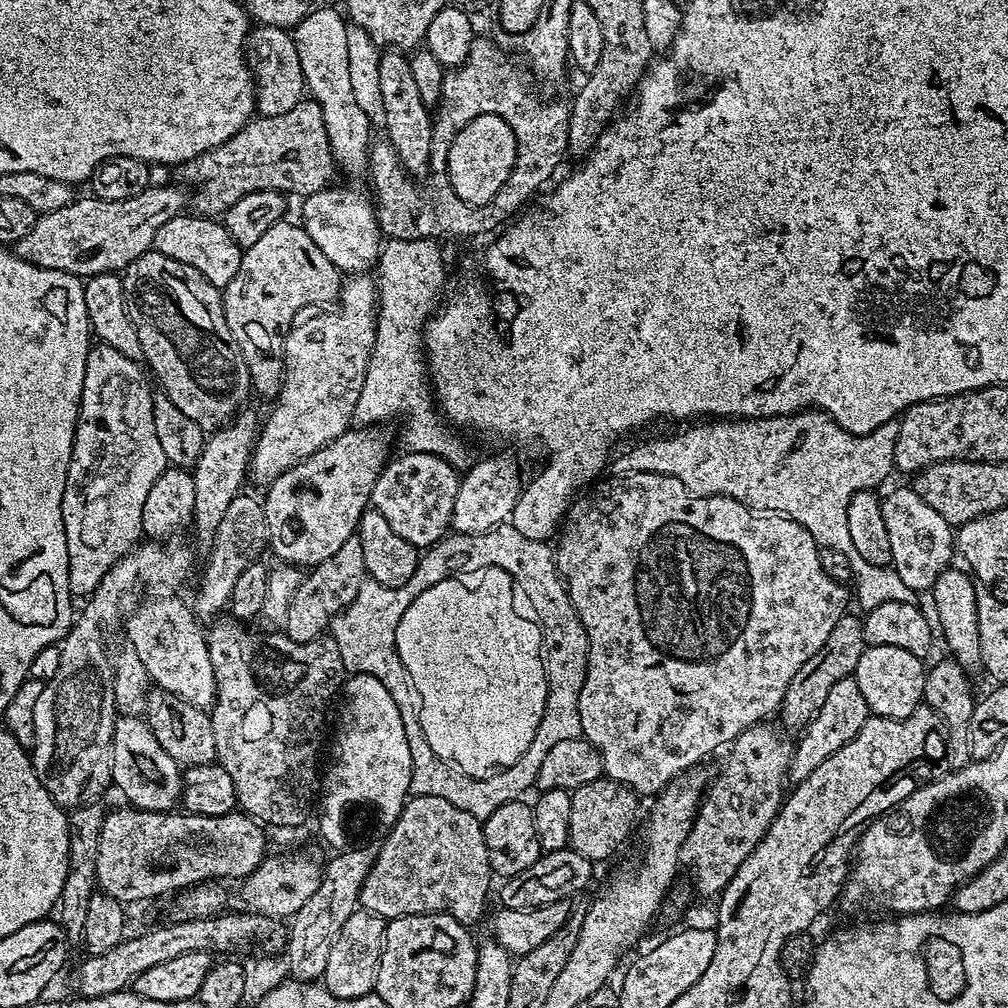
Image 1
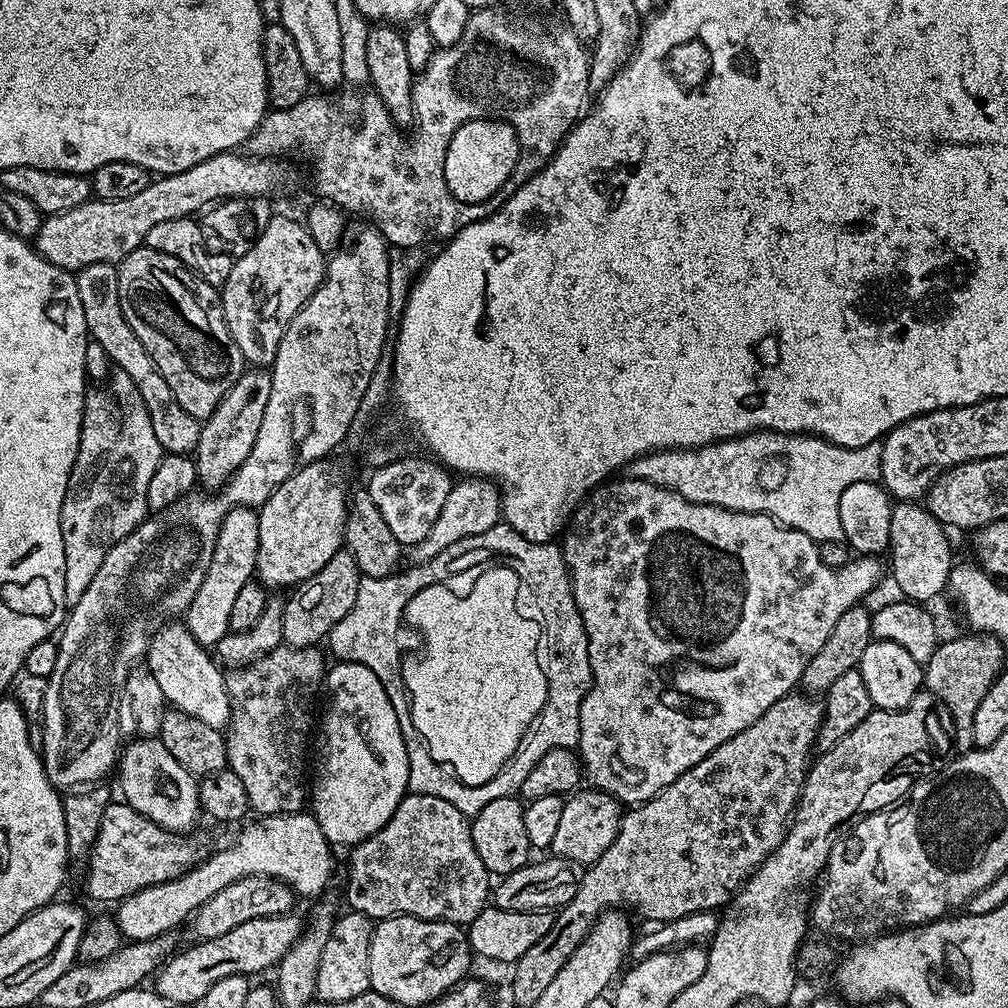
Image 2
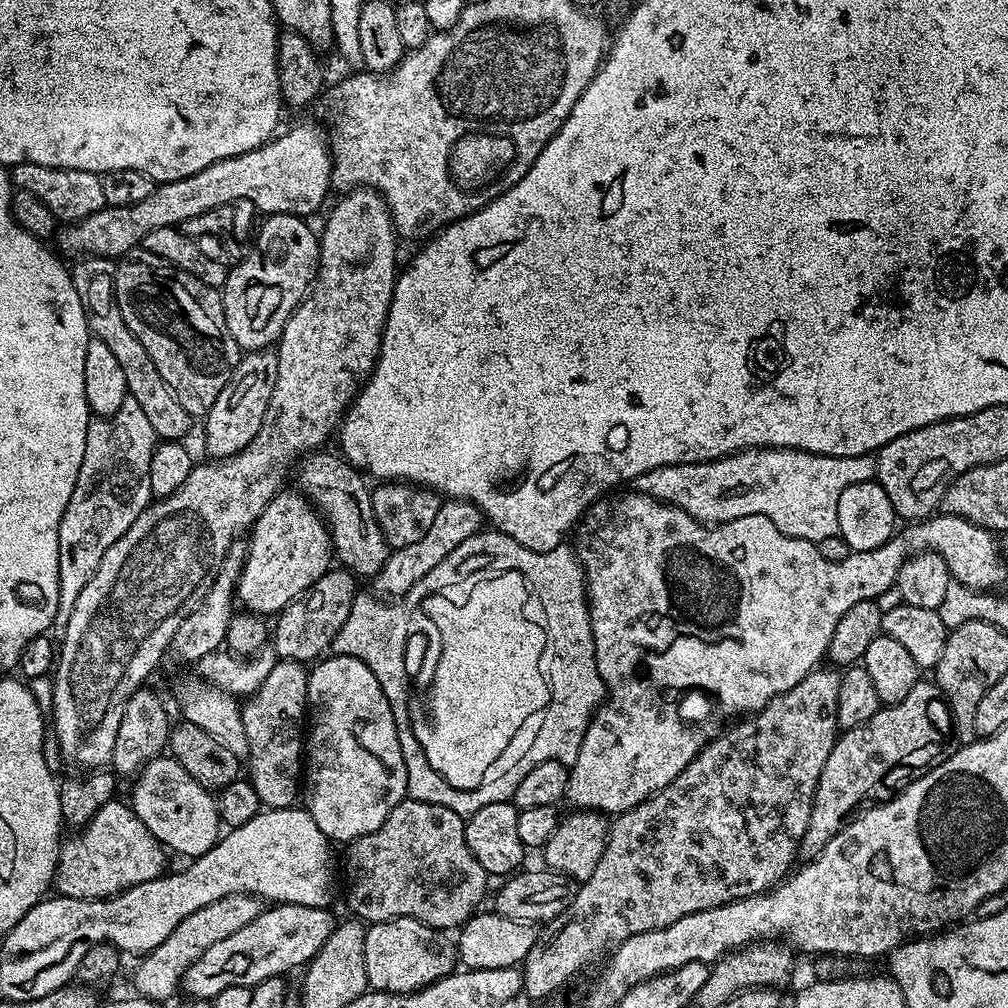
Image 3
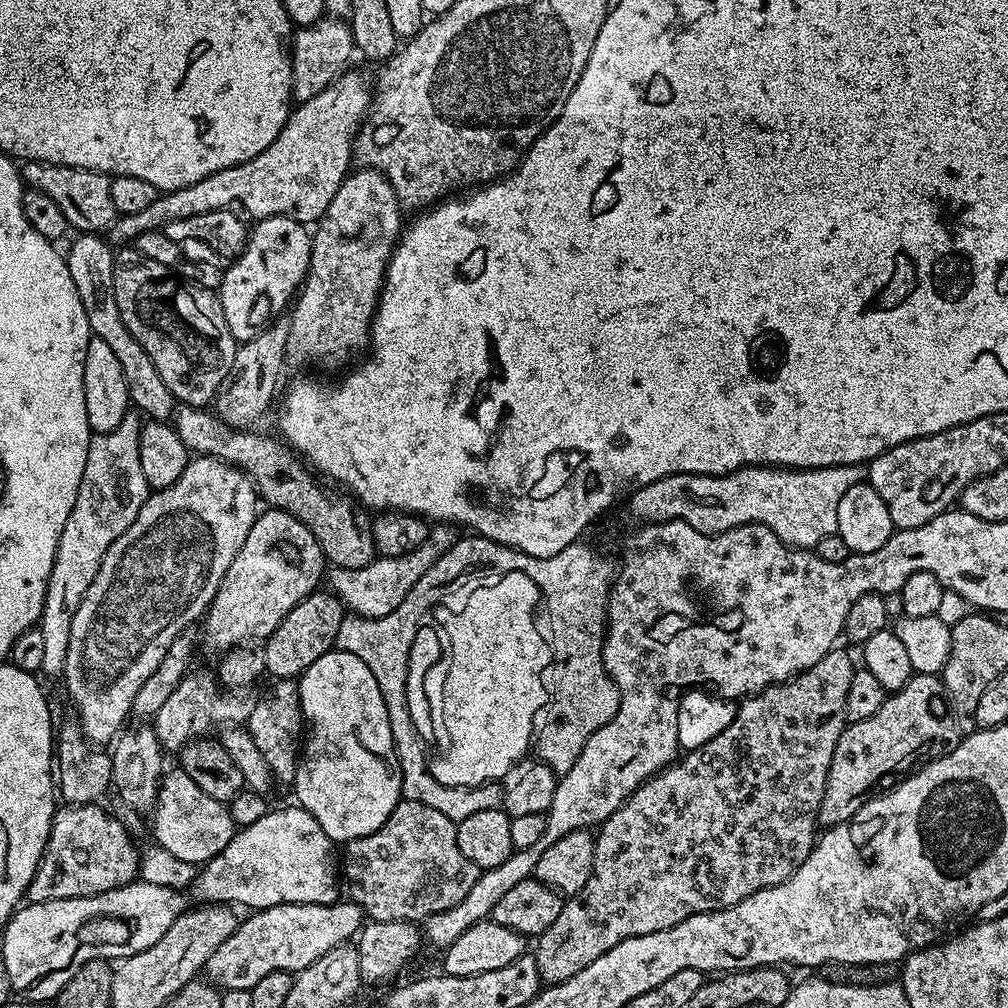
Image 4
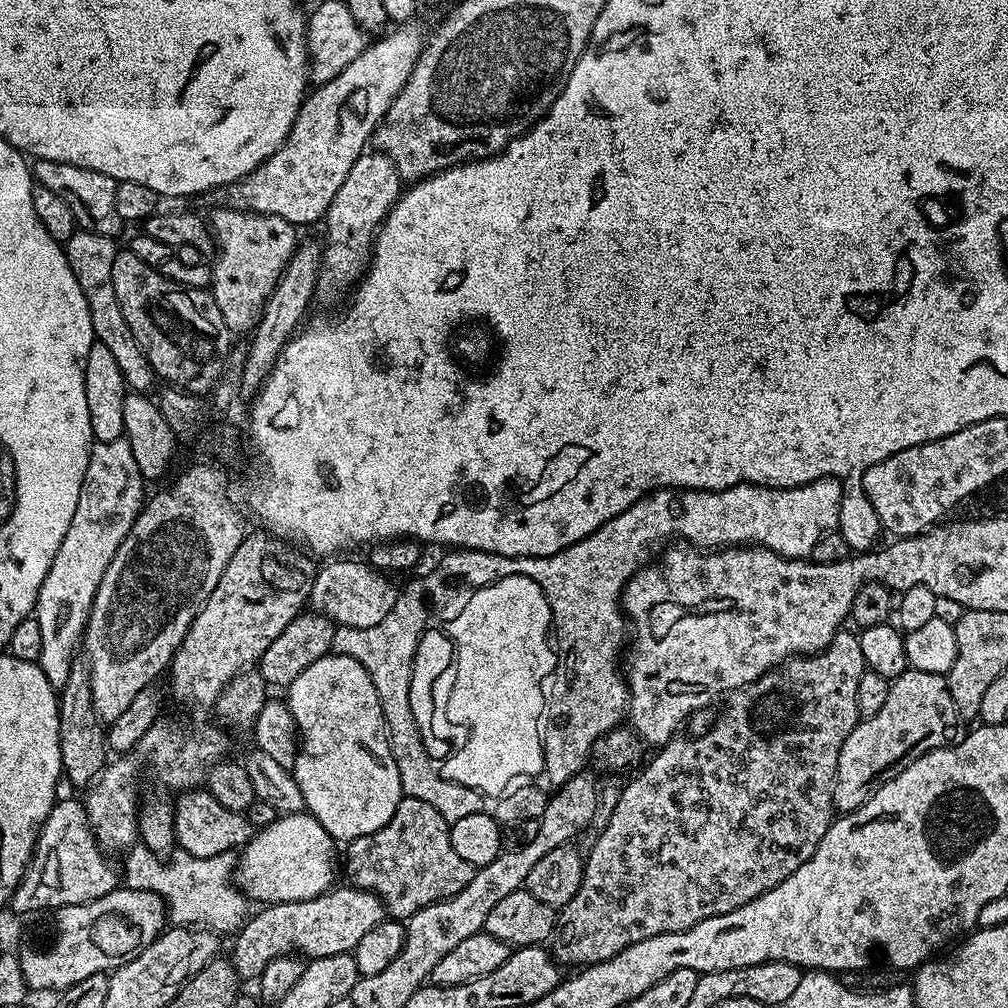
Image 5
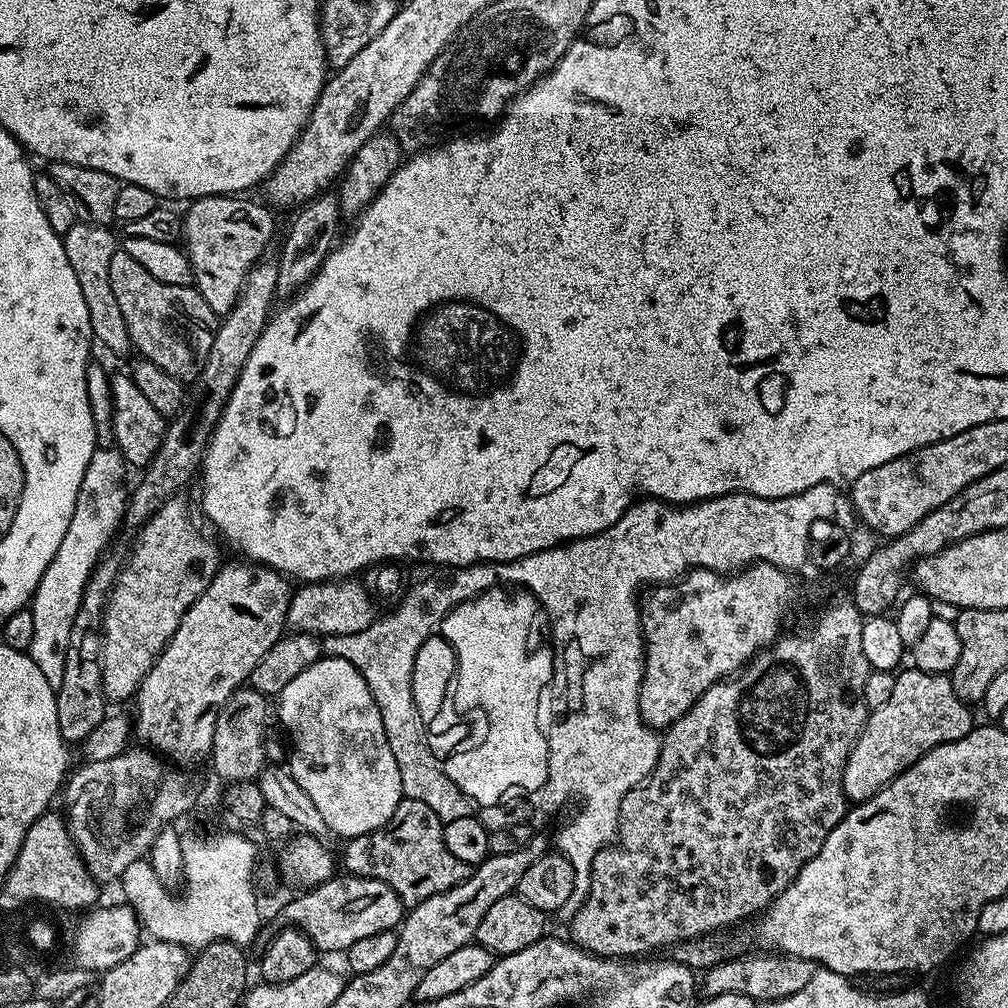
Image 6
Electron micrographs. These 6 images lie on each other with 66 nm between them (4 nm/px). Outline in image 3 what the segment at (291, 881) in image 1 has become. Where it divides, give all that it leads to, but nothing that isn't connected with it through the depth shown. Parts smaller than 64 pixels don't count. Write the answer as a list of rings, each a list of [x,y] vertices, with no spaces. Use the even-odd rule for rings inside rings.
[[[236,893],[230,894],[229,897],[218,898],[216,902],[195,910],[194,914],[190,914],[190,918],[184,918],[170,932],[165,942],[139,959],[141,962],[134,972],[135,993],[144,999],[163,1002],[175,992],[176,988],[179,989],[185,970],[194,962],[198,962],[198,958],[202,958],[202,954],[206,954],[206,950],[210,950],[214,942],[222,942],[222,938],[238,934],[242,926],[250,926],[250,922],[254,922],[254,918],[258,918],[258,914],[264,911],[265,907],[263,899],[250,893]]]

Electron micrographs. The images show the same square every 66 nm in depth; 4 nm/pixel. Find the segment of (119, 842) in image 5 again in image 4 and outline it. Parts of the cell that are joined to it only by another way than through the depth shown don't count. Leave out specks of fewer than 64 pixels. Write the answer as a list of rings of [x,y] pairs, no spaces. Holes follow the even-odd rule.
[[[195,667],[189,669],[182,681],[174,688],[165,705],[152,718],[155,733],[158,734],[161,747],[172,754],[180,751],[190,740],[201,739],[209,735],[213,724],[218,726],[242,726],[254,712],[257,699],[246,690],[230,690],[222,693],[219,677],[212,669]]]

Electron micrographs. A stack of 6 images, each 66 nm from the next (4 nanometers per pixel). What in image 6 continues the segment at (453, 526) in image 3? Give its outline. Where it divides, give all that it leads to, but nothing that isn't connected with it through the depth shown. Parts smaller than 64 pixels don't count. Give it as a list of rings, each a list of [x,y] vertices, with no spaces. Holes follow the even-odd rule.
[[[356,578],[326,580],[319,584],[305,583],[293,591],[286,624],[293,633],[306,632],[317,638],[358,634],[377,619],[378,612],[372,609],[372,604],[373,597],[368,595],[368,589]]]

